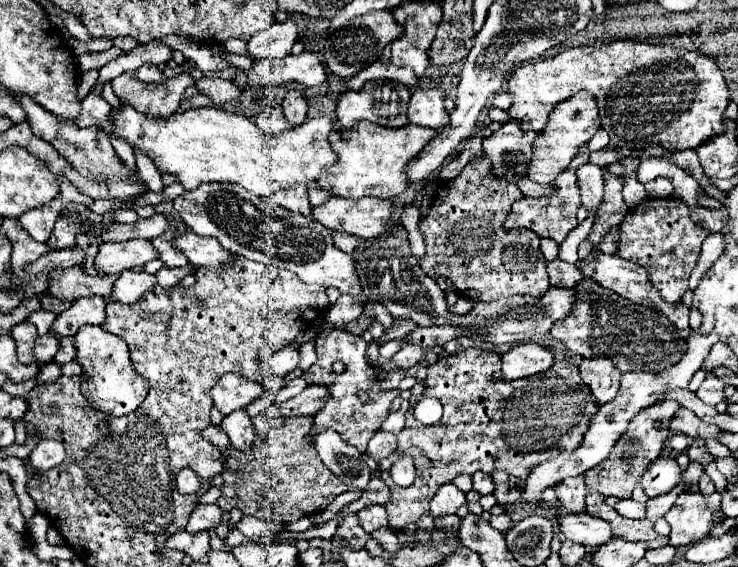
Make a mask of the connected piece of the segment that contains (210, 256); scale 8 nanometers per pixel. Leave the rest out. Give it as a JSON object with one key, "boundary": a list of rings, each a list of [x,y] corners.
{"boundary":[[[194,232],[176,234],[172,240],[172,246],[182,252],[190,264],[194,266],[210,266],[210,268],[222,268],[228,260],[234,260],[230,252],[224,252],[220,244],[212,238],[198,236]]]}

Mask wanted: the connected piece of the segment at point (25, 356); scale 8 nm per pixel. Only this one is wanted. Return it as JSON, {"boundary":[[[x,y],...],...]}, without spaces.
{"boundary":[[[28,320],[20,322],[18,326],[12,328],[12,338],[16,340],[16,346],[18,346],[18,354],[20,354],[20,362],[22,364],[38,364],[38,360],[34,358],[32,354],[32,348],[34,348],[34,342],[38,338],[38,332],[36,332],[36,326]]]}

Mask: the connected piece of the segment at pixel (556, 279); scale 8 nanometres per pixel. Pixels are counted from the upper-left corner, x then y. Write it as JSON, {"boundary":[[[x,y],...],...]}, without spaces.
{"boundary":[[[560,258],[546,262],[546,270],[548,270],[548,276],[550,276],[550,284],[556,286],[556,288],[572,288],[582,278],[576,264],[568,264]]]}

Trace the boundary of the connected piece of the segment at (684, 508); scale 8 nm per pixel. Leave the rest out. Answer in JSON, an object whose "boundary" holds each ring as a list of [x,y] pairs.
{"boundary":[[[682,492],[674,506],[666,512],[670,524],[670,546],[682,548],[706,538],[712,530],[712,516],[720,512],[720,494],[704,498],[698,492]]]}

